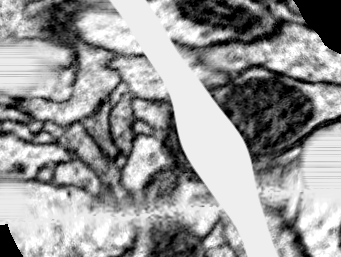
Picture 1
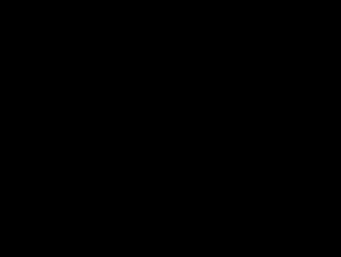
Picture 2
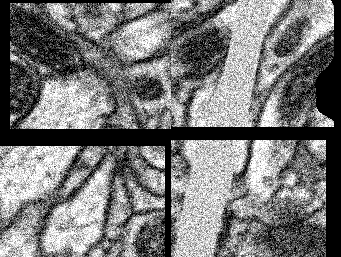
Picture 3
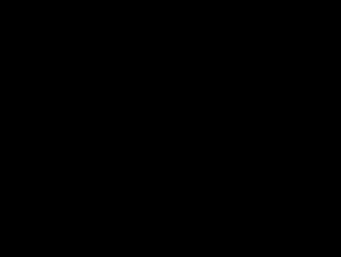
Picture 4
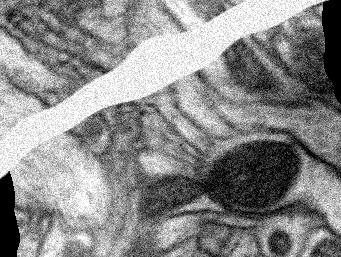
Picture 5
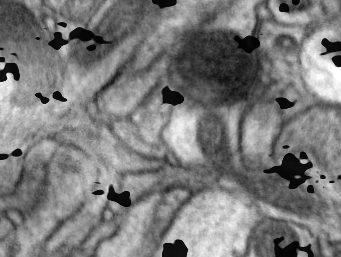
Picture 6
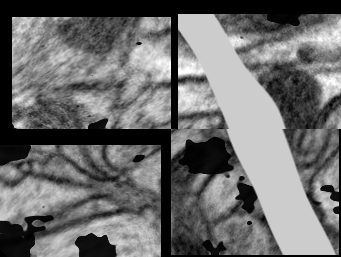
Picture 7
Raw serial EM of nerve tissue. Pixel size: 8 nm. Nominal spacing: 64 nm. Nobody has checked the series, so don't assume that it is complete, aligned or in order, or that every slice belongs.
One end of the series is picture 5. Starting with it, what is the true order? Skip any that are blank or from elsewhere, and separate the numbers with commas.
5, 1, 6, 7, 3

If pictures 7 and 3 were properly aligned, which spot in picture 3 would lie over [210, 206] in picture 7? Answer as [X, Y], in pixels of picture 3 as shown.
[113, 49]

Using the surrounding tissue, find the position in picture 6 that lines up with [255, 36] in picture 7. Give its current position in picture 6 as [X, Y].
[144, 26]

